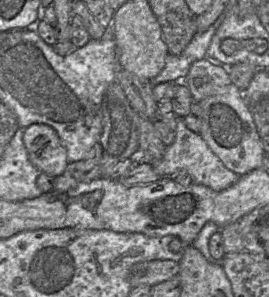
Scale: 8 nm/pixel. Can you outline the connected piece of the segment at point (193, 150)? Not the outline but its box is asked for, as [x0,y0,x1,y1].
[129,116,241,192]

